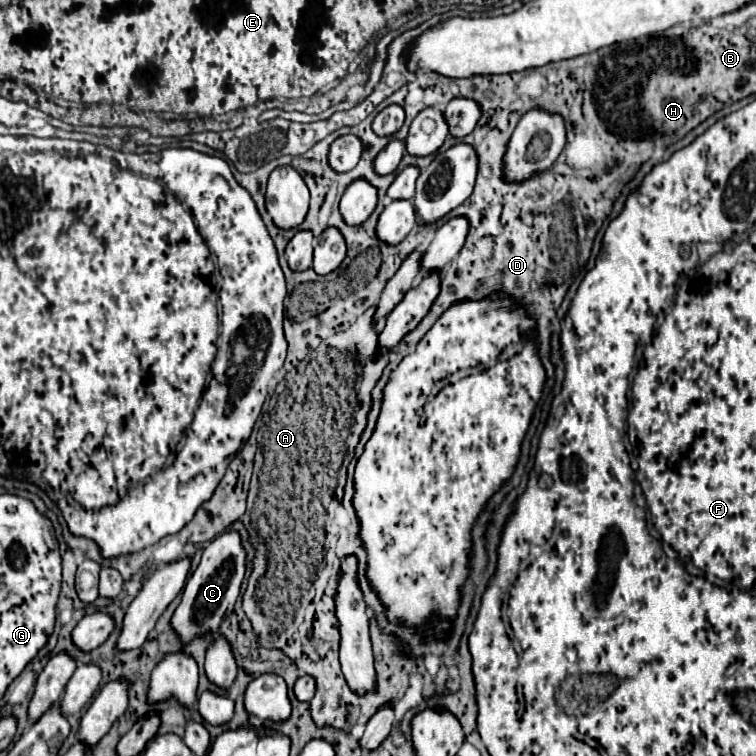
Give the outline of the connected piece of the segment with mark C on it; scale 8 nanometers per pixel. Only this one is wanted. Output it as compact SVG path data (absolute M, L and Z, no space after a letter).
M227 529L225 533L217 535L209 547L203 551L201 563L195 569L195 573L189 577L185 589L183 589L183 601L177 607L171 625L175 627L177 635L181 637L183 645L189 643L195 635L203 635L207 631L217 631L225 615L229 615L235 607L235 601L241 595L241 583L245 581L245 559L247 551L243 547L241 535L233 529Z

